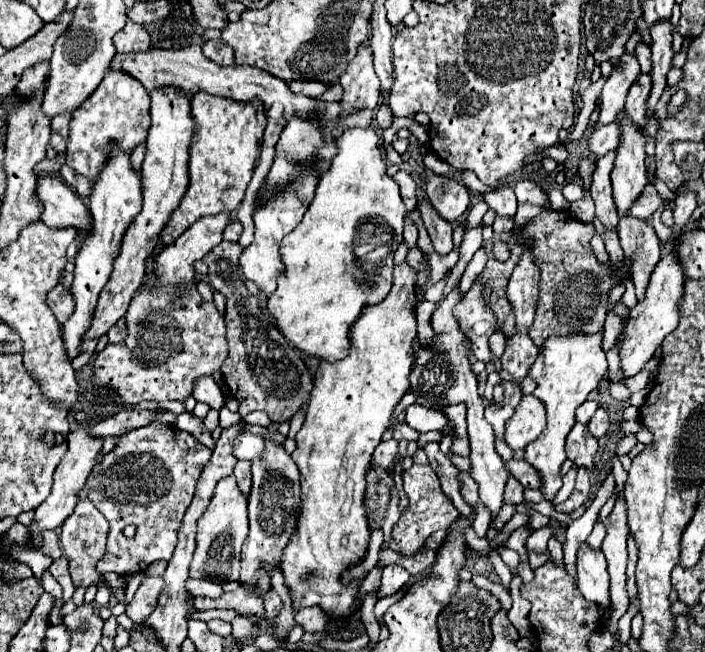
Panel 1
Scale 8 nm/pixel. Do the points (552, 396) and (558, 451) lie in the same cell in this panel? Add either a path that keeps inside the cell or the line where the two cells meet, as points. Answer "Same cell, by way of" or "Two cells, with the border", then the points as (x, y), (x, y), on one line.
Same cell, by way of (556, 424)

